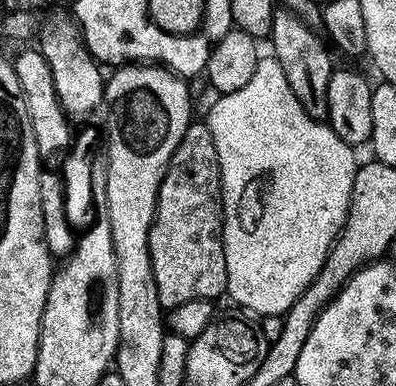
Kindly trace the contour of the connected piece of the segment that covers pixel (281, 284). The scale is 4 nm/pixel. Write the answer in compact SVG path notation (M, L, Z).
M264 55L259 58L257 69L252 73L252 81L248 81L248 85L243 85L242 88L227 95L221 94L210 114L205 116L204 122L212 133L212 141L216 141L216 153L220 157L220 169L222 170L222 201L224 204L222 244L226 258L225 294L231 295L240 306L255 311L255 316L285 316L291 305L312 285L312 281L318 276L324 265L327 253L330 252L335 239L342 232L352 197L352 181L356 170L355 148L351 147L349 143L340 141L340 137L336 137L336 133L330 128L329 123L321 119L313 119L308 117L308 113L304 113L304 105L300 105L300 101L296 101L296 93L292 93L292 85L288 85L288 77L284 77L284 69L273 55L267 55L267 57Z

